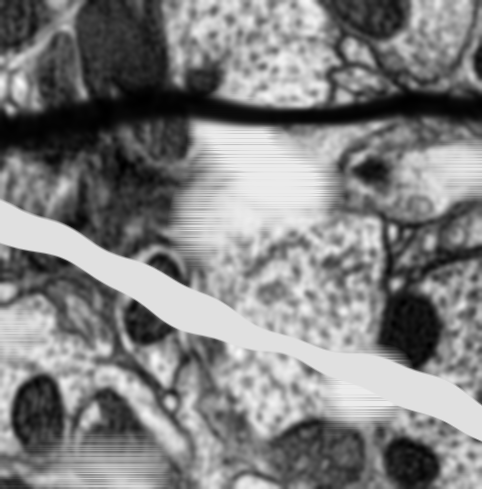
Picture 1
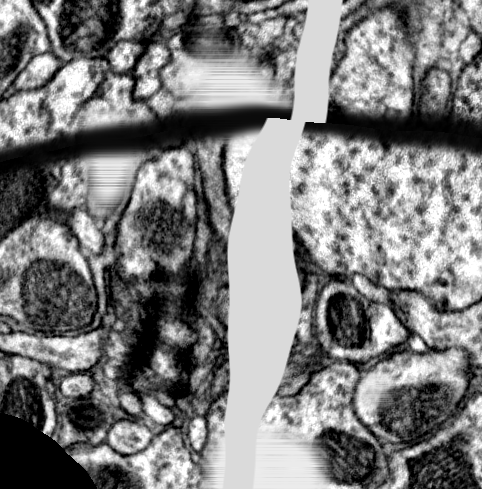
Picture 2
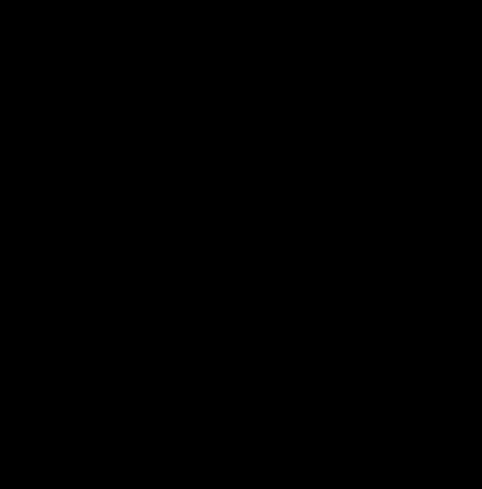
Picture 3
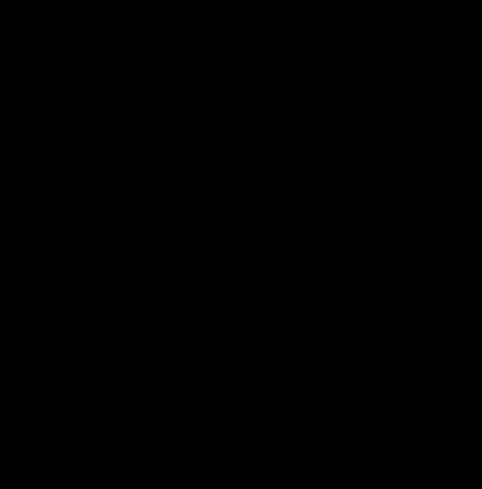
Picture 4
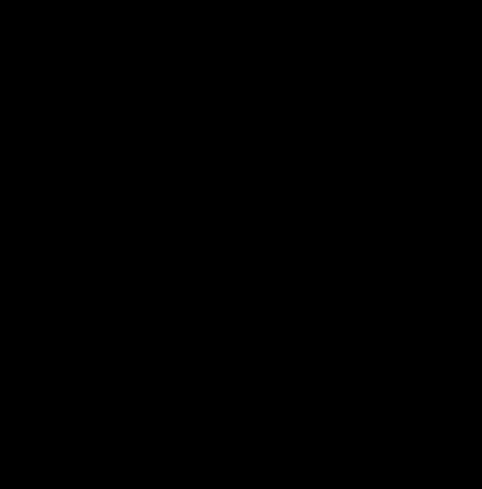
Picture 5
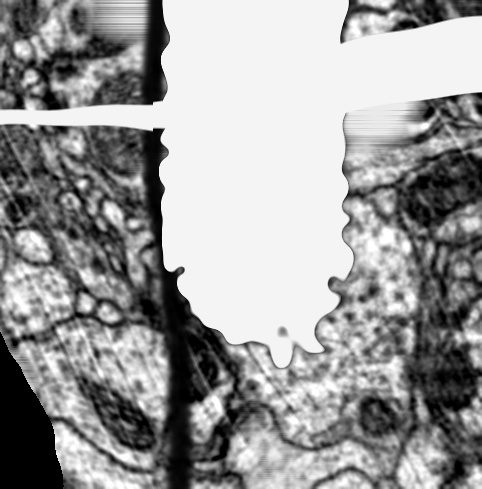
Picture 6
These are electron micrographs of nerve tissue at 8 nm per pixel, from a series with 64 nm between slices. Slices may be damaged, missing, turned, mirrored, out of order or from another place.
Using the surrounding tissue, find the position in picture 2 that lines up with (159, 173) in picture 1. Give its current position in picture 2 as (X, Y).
(199, 263)

